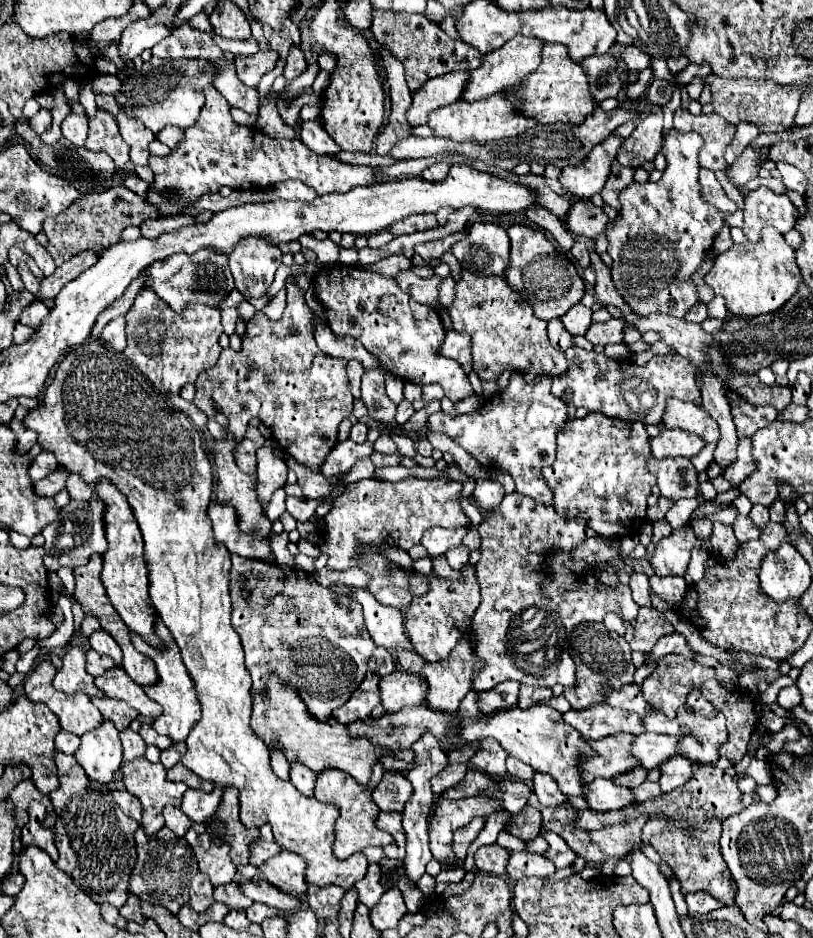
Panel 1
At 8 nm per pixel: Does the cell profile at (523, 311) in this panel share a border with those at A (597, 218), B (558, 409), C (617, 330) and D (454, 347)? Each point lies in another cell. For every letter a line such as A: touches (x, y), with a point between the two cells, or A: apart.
A: apart
B: touches (534, 382)
C: apart
D: touches (470, 344)

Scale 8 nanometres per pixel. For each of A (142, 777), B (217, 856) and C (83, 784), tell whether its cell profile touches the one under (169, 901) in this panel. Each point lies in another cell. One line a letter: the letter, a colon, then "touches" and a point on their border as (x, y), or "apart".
A: touches (150, 834)
B: touches (192, 851)
C: touches (136, 858)

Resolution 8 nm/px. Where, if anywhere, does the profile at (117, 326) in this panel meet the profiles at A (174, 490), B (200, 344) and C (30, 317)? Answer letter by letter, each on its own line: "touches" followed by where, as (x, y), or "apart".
A: touches (110, 346)
B: touches (125, 333)
C: apart

